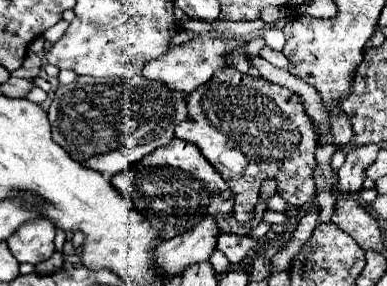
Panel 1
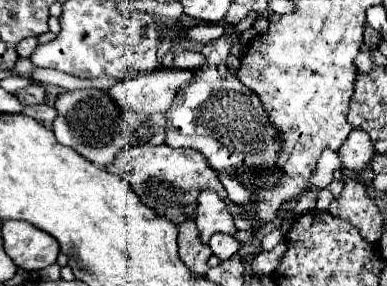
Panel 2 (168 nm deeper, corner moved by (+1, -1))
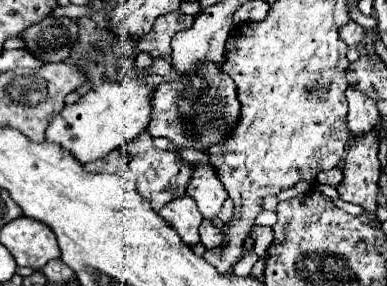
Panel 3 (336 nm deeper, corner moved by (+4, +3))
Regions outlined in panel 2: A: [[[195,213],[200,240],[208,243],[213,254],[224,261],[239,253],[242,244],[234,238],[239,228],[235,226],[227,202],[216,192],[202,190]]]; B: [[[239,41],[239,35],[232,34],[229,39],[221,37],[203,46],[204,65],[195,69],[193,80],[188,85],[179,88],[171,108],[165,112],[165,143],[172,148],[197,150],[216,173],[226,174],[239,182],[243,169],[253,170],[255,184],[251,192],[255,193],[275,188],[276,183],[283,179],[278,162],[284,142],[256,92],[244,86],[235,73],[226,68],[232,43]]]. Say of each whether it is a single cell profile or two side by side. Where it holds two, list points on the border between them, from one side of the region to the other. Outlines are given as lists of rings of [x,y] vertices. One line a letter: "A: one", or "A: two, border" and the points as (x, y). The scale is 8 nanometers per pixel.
A: two, border (233, 236), (229, 233), (217, 232), (208, 242)
B: one

